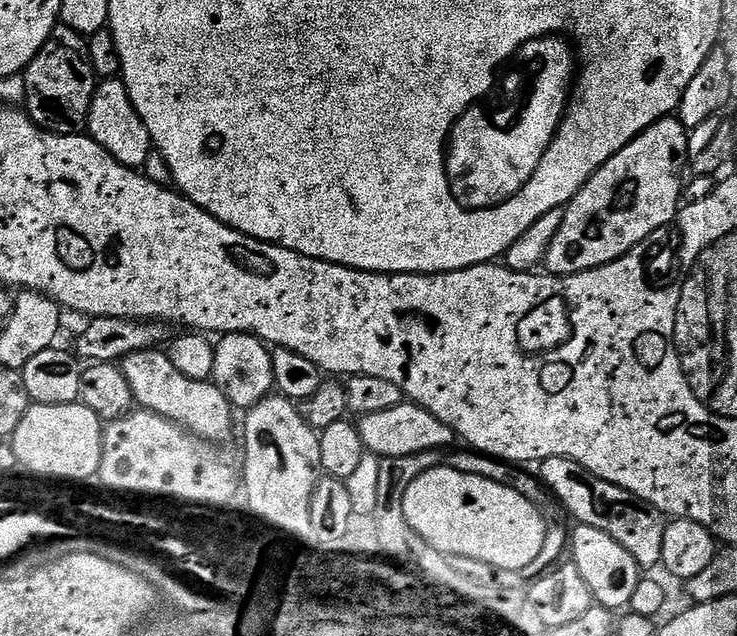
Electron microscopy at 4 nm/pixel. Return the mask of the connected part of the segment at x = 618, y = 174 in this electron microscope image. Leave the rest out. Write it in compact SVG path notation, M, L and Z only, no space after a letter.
M665 118L610 157L563 209L562 226L546 250L543 271L549 276L569 276L609 264L654 230L671 225L682 204L680 175L686 172L688 133L679 119Z

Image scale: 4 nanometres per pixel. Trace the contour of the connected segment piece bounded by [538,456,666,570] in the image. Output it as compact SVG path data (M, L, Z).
M569 456L546 458L539 461L539 479L557 501L564 503L564 508L573 516L576 524L594 526L594 530L602 530L602 534L610 534L634 562L638 562L641 570L657 567L662 556L662 534L666 517L654 506L650 506L642 498L622 490L622 486L614 486L578 466Z

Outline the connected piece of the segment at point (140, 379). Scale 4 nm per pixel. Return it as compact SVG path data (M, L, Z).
M147 348L136 351L120 362L133 401L141 409L172 420L181 428L207 442L221 442L232 432L234 409L215 384L207 380L194 380L178 374L170 362L167 351Z

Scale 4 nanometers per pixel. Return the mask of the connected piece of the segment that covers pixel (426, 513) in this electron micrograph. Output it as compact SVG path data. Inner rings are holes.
M456 466L448 467L426 470L410 482L401 502L405 522L446 558L461 556L495 571L523 573L524 568L530 567L544 552L544 543L548 540L545 513L539 512L526 497L510 486L478 474L462 473Z

